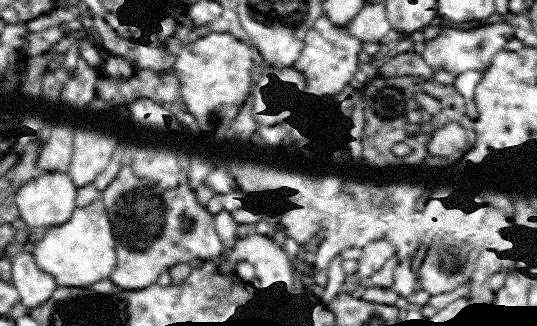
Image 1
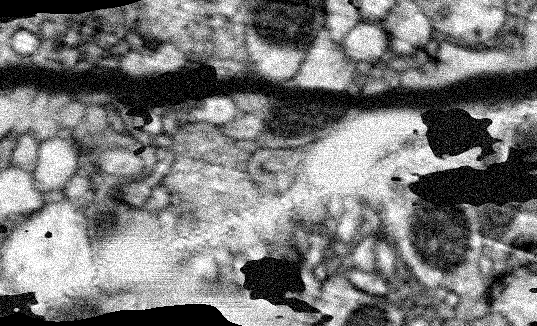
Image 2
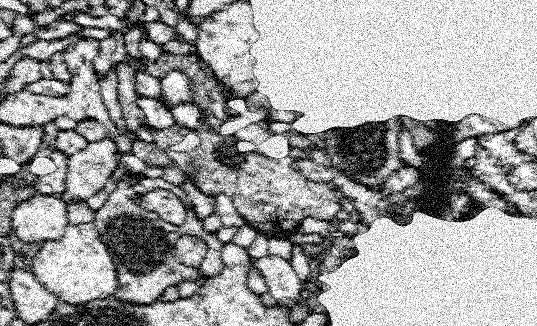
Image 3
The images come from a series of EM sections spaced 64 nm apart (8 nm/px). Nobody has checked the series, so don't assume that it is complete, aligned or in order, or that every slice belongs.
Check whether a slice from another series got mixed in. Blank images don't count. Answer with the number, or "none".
none

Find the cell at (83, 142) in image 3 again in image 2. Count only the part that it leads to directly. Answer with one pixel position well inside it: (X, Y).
(44, 128)

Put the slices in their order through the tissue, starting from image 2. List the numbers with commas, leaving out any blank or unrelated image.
2, 1, 3

